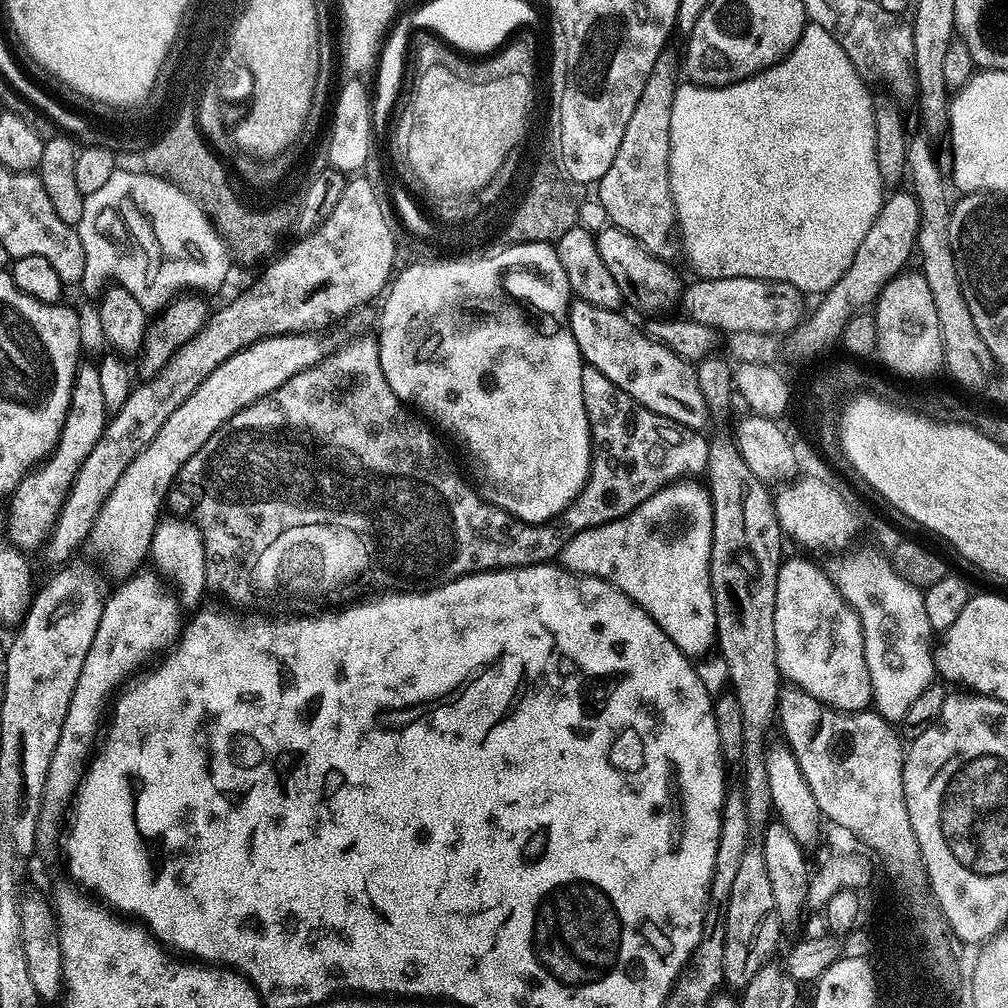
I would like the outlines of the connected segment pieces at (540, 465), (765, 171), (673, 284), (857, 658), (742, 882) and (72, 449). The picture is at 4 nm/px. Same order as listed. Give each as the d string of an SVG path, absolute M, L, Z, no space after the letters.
M532 242L511 247L509 251L503 252L503 255L486 259L480 264L447 264L433 268L412 268L412 271L398 274L396 277L400 282L392 292L383 318L378 321L382 374L386 374L386 382L390 382L390 390L394 390L394 394L409 405L417 404L420 407L418 412L421 417L433 416L436 419L437 429L445 428L446 431L453 432L472 451L473 458L485 468L485 478L492 483L490 500L493 505L524 524L535 526L555 521L557 519L555 516L559 512L561 515L580 495L594 464L592 435L588 429L586 406L582 402L582 370L586 365L578 350L578 342L574 342L574 334L566 323L572 287L566 278L566 270L562 270L558 262L555 247L551 244Z
M808 22L805 23L802 38L798 38L798 42L793 46L792 51L779 64L762 70L756 76L740 80L736 84L728 84L725 88L706 88L703 84L694 84L691 82L681 83L677 87L676 93L674 94L674 106L670 110L670 186L672 187L672 197L674 198L674 206L676 207L678 234L682 239L682 248L683 251L684 248L688 251L688 258L693 266L696 267L695 275L697 277L706 280L717 280L718 278L777 280L778 282L786 282L790 286L794 286L802 294L808 294L808 292L823 294L830 290L830 286L834 286L834 282L838 282L838 278L842 278L842 274L846 274L850 262L854 262L854 250L858 250L858 245L861 244L862 238L866 238L866 230L870 230L874 215L874 204L872 208L872 176L874 180L874 157L872 154L873 93L871 91L868 92L868 88L864 84L867 84L865 77L861 76L860 71L850 62L846 50L842 50L842 46L838 46L836 39L826 30L822 30L822 26Z
M607 227L595 233L596 245L598 254L602 254L602 262L606 262L614 282L618 282L621 297L644 312L674 303L680 296L680 276L672 266L647 252L634 237L626 234L621 228Z
M785 559L778 570L776 579L776 597L774 598L774 642L776 643L776 661L780 667L780 675L789 685L801 688L806 694L818 698L823 704L829 704L837 712L863 712L873 703L870 674L867 672L866 658L863 650L863 630L859 615L844 600L842 593L836 588L836 581L828 577L812 560Z
M749 847L748 853L738 865L734 887L724 913L724 949L722 950L722 970L727 987L743 990L764 964L773 959L772 951L780 940L782 921L774 906L774 893L770 878L766 875L764 856L759 847Z
M81 363L76 370L76 377L72 382L72 393L66 410L64 425L60 436L52 451L38 464L28 469L28 473L20 480L20 485L10 493L8 514L7 539L21 550L37 548L45 543L52 530L68 490L82 462L90 458L90 450L98 446L98 438L102 438L104 428L108 425L110 413L106 410L106 401L102 399L102 385L98 379L96 364Z

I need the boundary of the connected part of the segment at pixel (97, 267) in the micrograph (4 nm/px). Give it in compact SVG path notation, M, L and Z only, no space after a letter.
M117 170L114 174L110 174L108 181L101 186L99 190L94 190L94 194L84 197L84 205L82 206L82 218L74 225L76 233L80 236L82 242L82 250L86 254L86 270L82 281L82 288L85 288L87 295L92 298L99 297L102 289L113 280L120 284L126 290L130 290L130 294L134 294L138 306L142 306L144 311L149 314L155 314L160 309L165 308L171 300L176 299L185 290L204 290L200 288L220 288L228 280L228 267L234 264L233 257L230 255L230 249L224 240L216 231L207 214L200 209L200 204L190 194L186 194L178 186L174 186L170 181L164 180L162 176L152 176L146 172L136 172L133 170Z

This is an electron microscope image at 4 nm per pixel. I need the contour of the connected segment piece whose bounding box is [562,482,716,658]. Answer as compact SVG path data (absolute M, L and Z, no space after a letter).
M700 482L669 485L639 504L629 516L579 531L564 545L562 553L563 567L569 572L610 581L619 592L625 592L634 603L642 606L642 610L658 622L670 642L689 658L703 657L716 638L716 607L708 573L712 549L712 499L707 487L696 483Z

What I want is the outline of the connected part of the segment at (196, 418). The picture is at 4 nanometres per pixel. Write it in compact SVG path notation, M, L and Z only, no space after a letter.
M316 334L267 336L265 340L226 358L226 362L211 372L198 390L194 390L194 394L190 394L190 398L186 398L186 402L162 422L162 430L154 434L154 442L150 442L150 446L146 446L146 450L142 450L142 454L138 454L138 458L126 468L96 519L94 532L97 537L100 535L101 542L109 544L128 564L136 564L143 556L147 557L152 551L156 526L162 519L160 507L164 504L164 495L171 484L177 483L181 466L198 454L206 438L234 418L234 414L278 390L282 382L319 364L326 356L320 338Z

